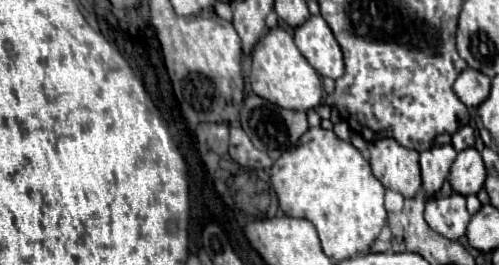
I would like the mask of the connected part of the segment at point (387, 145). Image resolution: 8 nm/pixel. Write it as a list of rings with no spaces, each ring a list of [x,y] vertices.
[[[378,139],[368,145],[374,177],[390,191],[414,197],[422,187],[418,151],[398,145],[394,139]]]

